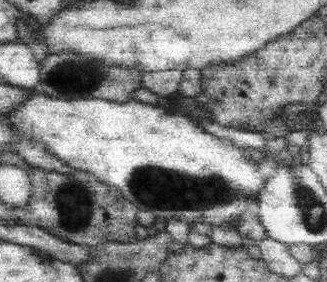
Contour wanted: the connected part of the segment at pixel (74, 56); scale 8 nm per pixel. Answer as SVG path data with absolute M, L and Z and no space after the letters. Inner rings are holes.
M58 49L51 52L42 61L42 73L39 75L37 89L45 95L62 101L82 101L82 99L107 99L119 103L128 103L136 99L136 93L149 89L144 74L149 71L139 65L120 65L92 55L83 49Z

